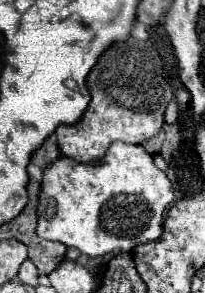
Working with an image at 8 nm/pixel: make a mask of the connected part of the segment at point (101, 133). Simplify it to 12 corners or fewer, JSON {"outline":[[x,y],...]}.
{"outline":[[129,37],[87,75],[91,101],[55,135],[91,163],[141,143],[173,99],[163,63]]}

